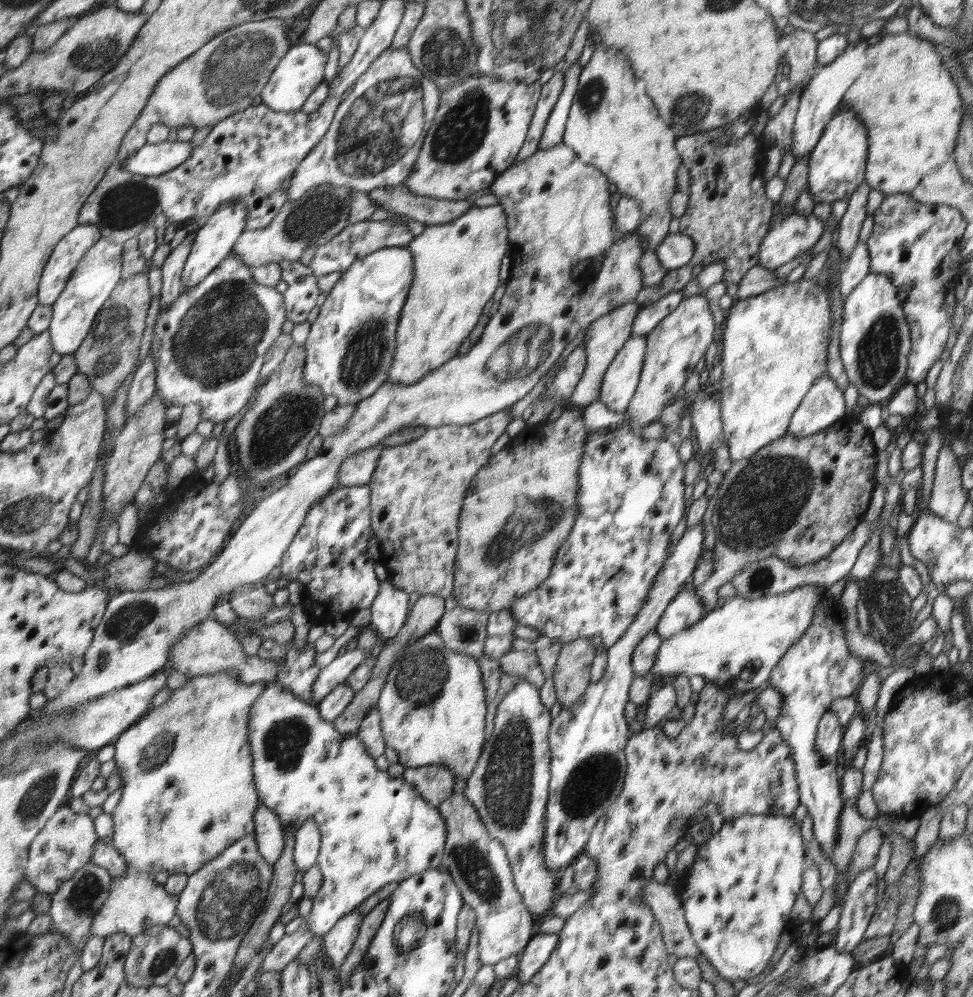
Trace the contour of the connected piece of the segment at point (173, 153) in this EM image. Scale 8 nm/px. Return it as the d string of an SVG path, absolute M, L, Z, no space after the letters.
M192 140L188 142L164 142L163 144L146 144L130 159L126 159L121 167L142 176L162 176L176 168L183 167L192 160L198 148Z

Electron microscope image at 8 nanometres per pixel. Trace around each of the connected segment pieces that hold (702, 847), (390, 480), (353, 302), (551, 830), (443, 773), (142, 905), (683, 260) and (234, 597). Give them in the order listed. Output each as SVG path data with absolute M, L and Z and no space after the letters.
M748 813L726 822L721 829L699 845L696 858L678 880L678 895L685 921L699 952L728 981L758 976L768 966L794 900L800 892L804 874L804 848L800 822L790 816L766 816Z
M511 407L504 411L495 412L494 415L485 416L483 419L477 420L475 423L468 425L445 425L436 428L428 428L421 436L412 438L408 444L400 446L383 447L377 470L372 476L371 482L367 485L371 488L371 531L375 532L381 546L381 555L378 562L382 563L387 569L388 582L395 586L395 588L402 589L409 596L413 593L420 595L433 595L442 597L444 599L453 596L453 582L454 582L454 563L456 560L456 553L458 550L458 523L461 513L462 502L467 493L467 487L470 486L474 475L486 464L491 458L490 448L492 445L508 428L508 424L512 422L514 417L510 416Z
M406 247L384 248L354 261L340 275L338 282L326 294L316 320L303 344L306 366L303 368L304 383L318 385L324 396L336 396L337 404L354 404L375 394L388 380L397 348L397 326L401 312L415 278L415 261Z
M701 522L686 530L663 564L655 587L648 595L648 602L636 616L634 624L628 628L619 643L608 649L604 674L596 682L591 680L579 701L562 709L552 720L551 732L547 736L551 754L551 779L543 834L543 854L548 869L565 870L580 854L584 854L596 821L607 812L621 793L627 767L624 747L628 742L628 722L624 718L624 706L636 677L632 656L640 641L655 631L671 600L690 584L696 564L705 551L703 542Z
M430 764L407 768L401 777L414 784L419 796L424 797L434 808L439 808L453 794L455 776L447 766Z
M230 671L217 672L216 674L205 674L193 676L181 688L173 691L171 699L159 707L153 707L149 714L146 714L139 723L128 729L114 743L117 748L117 757L115 758L117 766L122 776L122 798L113 814L116 821L116 832L114 846L120 850L121 854L128 860L131 865L125 876L115 878L115 883L110 891L108 902L102 906L100 914L96 915L95 923L93 924L94 936L110 936L115 932L127 932L132 936L136 936L141 932L147 931L149 928L157 927L158 925L167 925L178 916L180 904L180 895L173 895L168 892L165 885L156 883L156 874L162 870L168 870L171 875L176 873L196 874L206 864L212 863L212 860L223 855L223 852L236 844L243 836L251 834L255 830L255 812L261 804L259 793L256 790L255 777L253 772L254 760L249 743L248 730L248 713L251 712L253 704L259 700L259 696L263 694L267 688L268 682L258 681L250 684L241 681L241 676Z
M669 233L655 253L660 264L669 271L684 266L692 258L694 248L690 237L681 233Z
M256 588L244 594L238 589L232 592L230 603L241 618L260 622L264 614L272 608L272 596L264 588Z

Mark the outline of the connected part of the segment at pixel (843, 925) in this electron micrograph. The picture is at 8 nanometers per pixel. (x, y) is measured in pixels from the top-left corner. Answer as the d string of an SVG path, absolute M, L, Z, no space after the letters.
M874 868L863 870L849 884L837 924L834 948L851 952L865 940L867 927L877 907L877 879Z

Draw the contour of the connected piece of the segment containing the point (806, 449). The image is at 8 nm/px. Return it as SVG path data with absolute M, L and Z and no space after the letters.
M844 414L836 420L836 422L824 428L824 430L819 430L814 434L803 437L795 437L790 433L786 433L774 442L768 443L766 447L761 448L747 459L732 463L729 471L724 473L721 483L713 494L712 506L709 509L716 536L715 546L713 546L714 572L704 584L693 588L694 592L696 592L696 596L700 597L700 602L704 604L706 612L715 610L718 607L717 600L719 597L717 595L719 594L720 587L732 581L737 572L740 572L747 564L756 560L768 558L771 555L786 560L790 566L806 566L806 564L812 564L813 562L819 561L821 558L826 558L826 556L832 552L832 549L835 549L836 546L838 546L846 536L864 520L866 508L868 508L868 504L870 504L872 492L874 492L874 486L876 486L874 474L876 474L878 452L876 452L876 448L874 448L874 443L872 442L872 433L873 431L871 429L860 424L859 419L855 415Z

